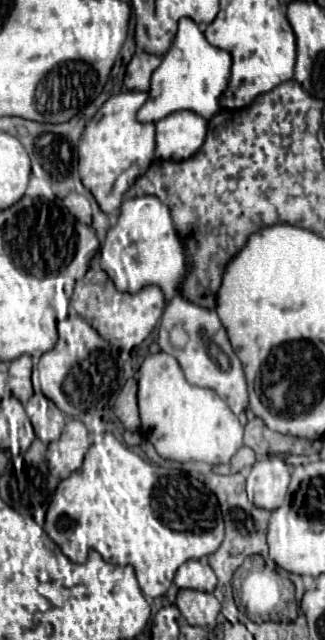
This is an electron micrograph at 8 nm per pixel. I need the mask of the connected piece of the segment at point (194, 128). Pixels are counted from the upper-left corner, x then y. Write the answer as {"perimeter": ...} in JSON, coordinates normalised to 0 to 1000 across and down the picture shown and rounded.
{"perimeter":[[[542,173],[480,192],[480,242],[517,252],[591,245],[628,223],[634,186],[597,173]]]}

